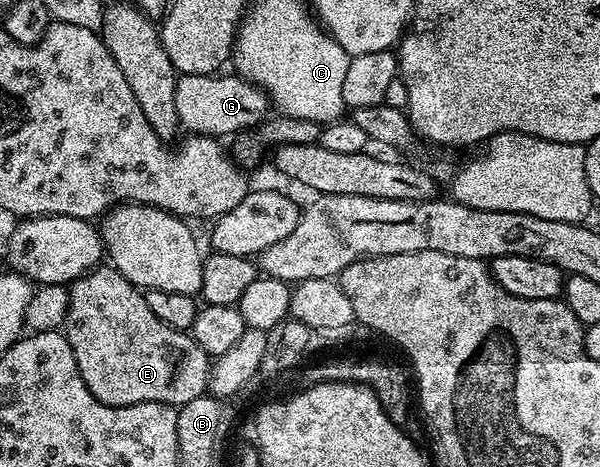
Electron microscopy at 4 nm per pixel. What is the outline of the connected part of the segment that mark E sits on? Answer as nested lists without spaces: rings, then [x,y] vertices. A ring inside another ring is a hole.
[[[99,265],[75,279],[68,287],[70,300],[64,324],[68,345],[72,345],[72,357],[76,357],[76,369],[84,377],[84,385],[104,405],[123,407],[137,403],[167,403],[172,408],[182,407],[188,401],[207,394],[210,386],[211,356],[196,345],[185,331],[164,325],[152,309],[148,309],[145,294],[127,281],[119,271],[109,265]]]

